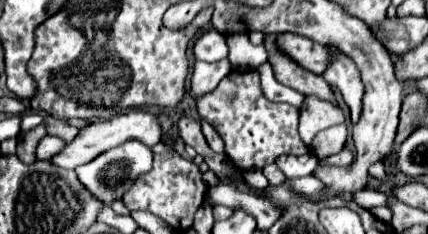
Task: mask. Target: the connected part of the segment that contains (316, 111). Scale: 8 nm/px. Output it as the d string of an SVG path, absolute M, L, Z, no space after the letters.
M307 96L300 109L298 131L303 142L310 147L318 132L344 122L345 116L340 107L314 96Z

